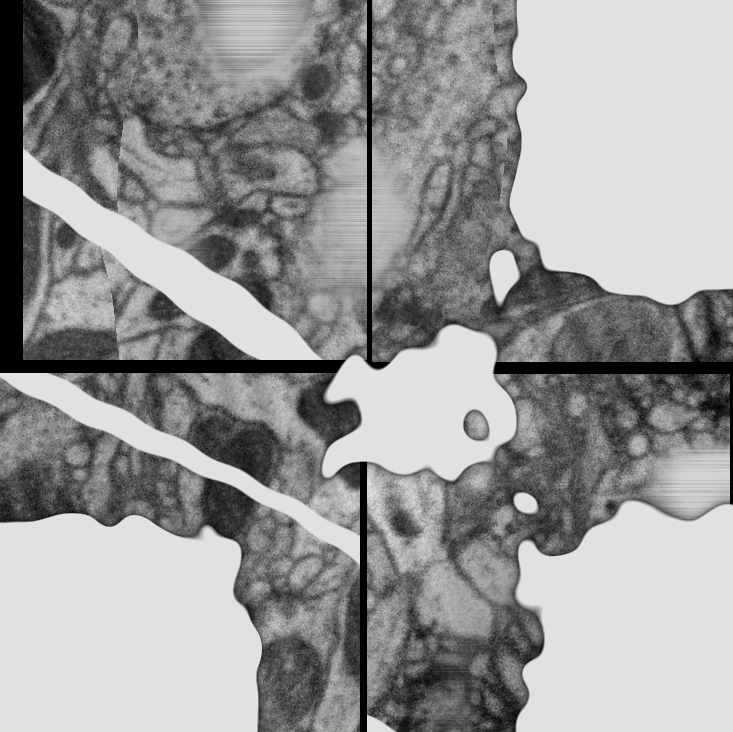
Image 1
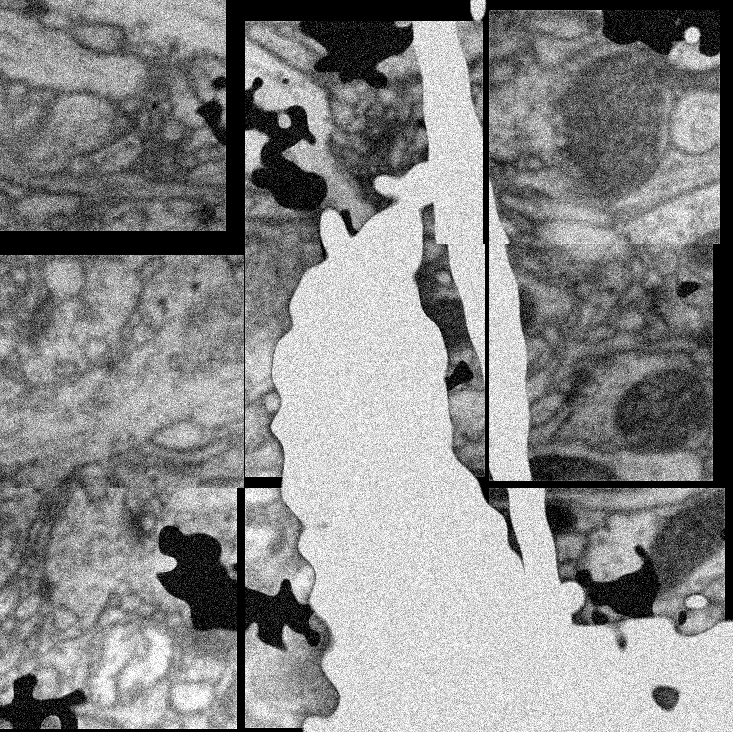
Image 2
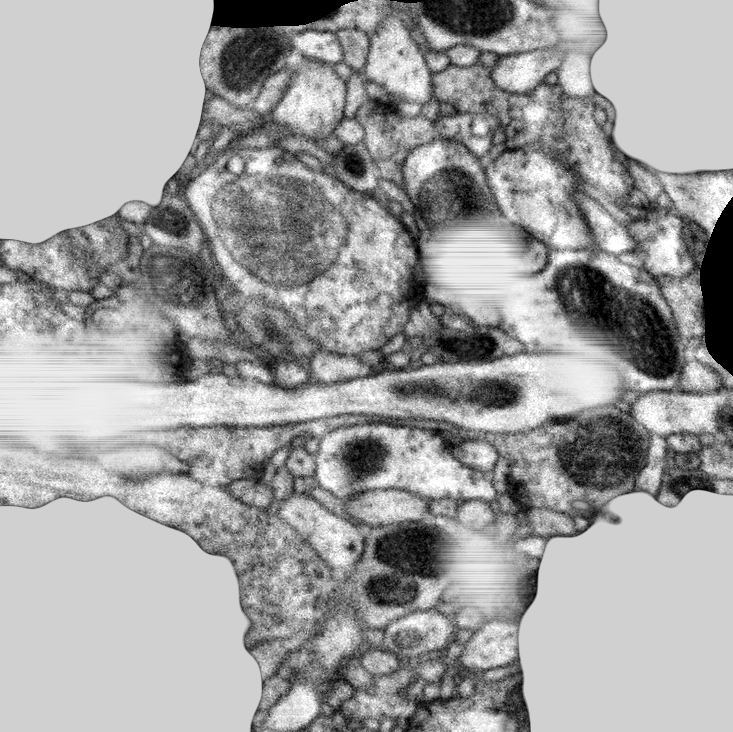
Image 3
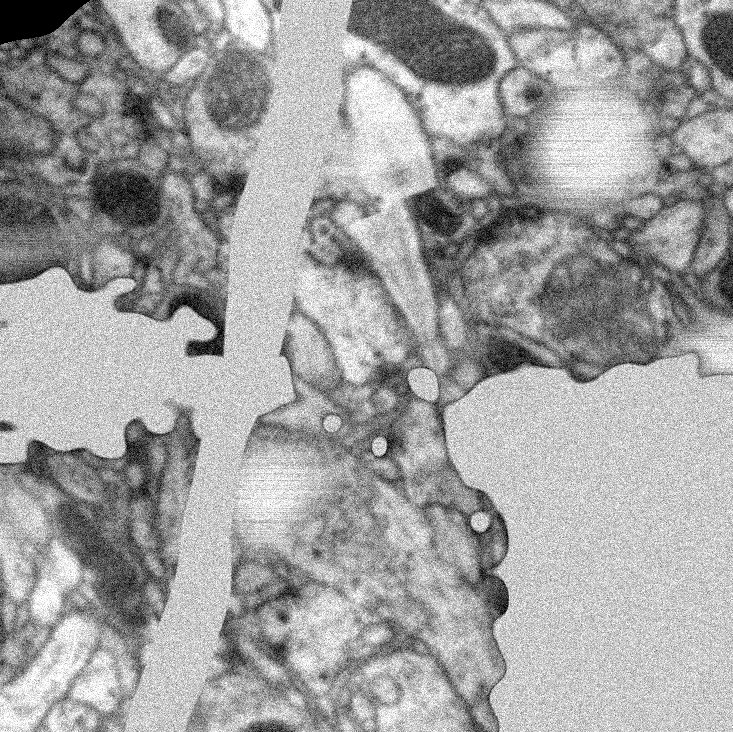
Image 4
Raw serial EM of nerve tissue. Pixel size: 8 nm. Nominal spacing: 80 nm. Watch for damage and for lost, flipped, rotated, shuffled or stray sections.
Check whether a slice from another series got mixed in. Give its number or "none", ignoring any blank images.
none

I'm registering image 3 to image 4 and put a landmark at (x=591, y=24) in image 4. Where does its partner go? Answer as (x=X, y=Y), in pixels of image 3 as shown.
(x=551, y=166)

